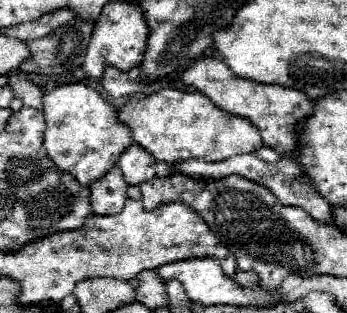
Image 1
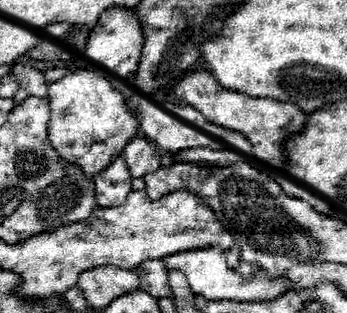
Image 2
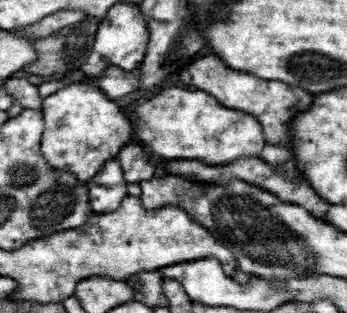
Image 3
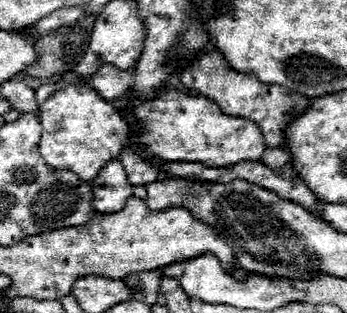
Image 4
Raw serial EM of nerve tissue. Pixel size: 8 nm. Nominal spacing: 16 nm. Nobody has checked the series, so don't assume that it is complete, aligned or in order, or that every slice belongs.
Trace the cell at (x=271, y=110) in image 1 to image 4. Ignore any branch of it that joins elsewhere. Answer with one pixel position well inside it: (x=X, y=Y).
(x=272, y=108)

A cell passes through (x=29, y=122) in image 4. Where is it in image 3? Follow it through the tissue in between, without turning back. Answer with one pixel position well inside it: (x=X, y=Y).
(x=6, y=196)

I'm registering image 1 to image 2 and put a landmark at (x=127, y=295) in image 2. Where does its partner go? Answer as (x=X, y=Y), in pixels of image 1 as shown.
(x=122, y=306)

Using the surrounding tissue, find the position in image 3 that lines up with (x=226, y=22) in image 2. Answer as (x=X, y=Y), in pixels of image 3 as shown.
(x=236, y=9)

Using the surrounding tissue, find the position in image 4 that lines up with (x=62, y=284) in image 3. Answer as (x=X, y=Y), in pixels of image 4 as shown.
(x=58, y=282)

